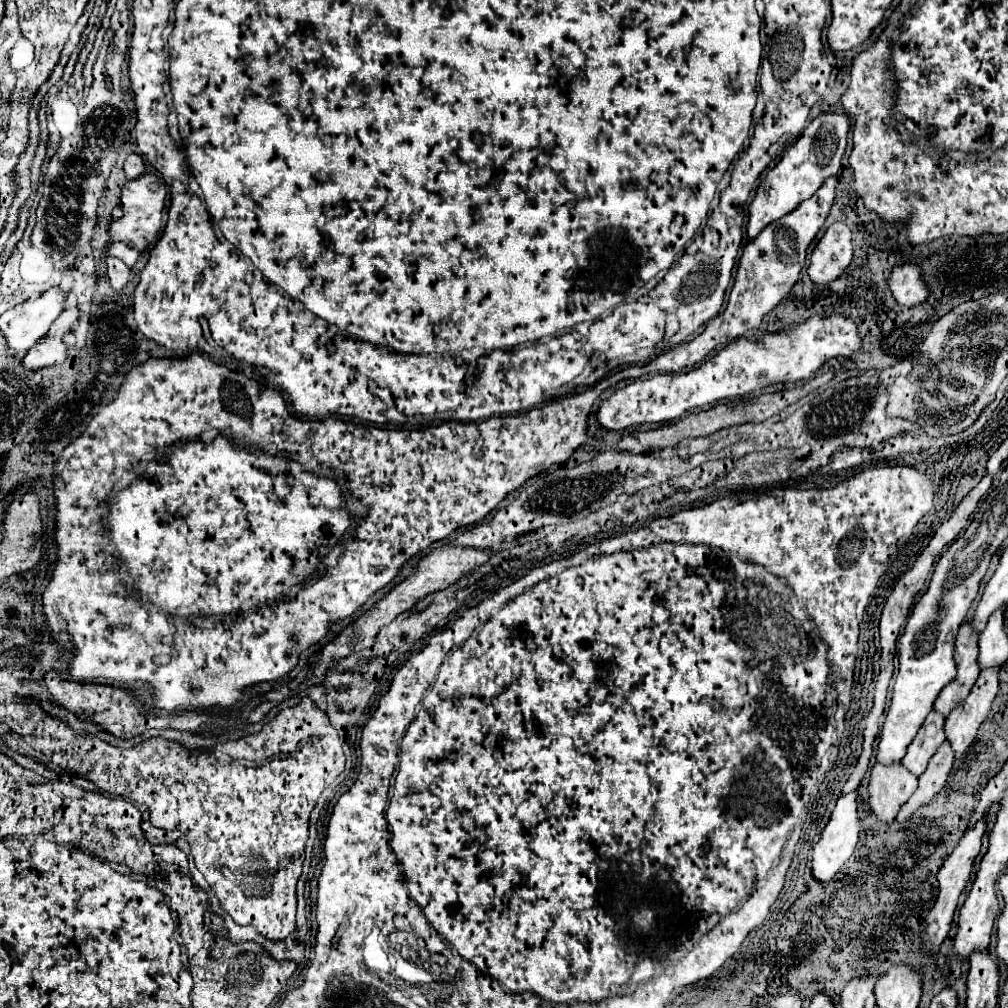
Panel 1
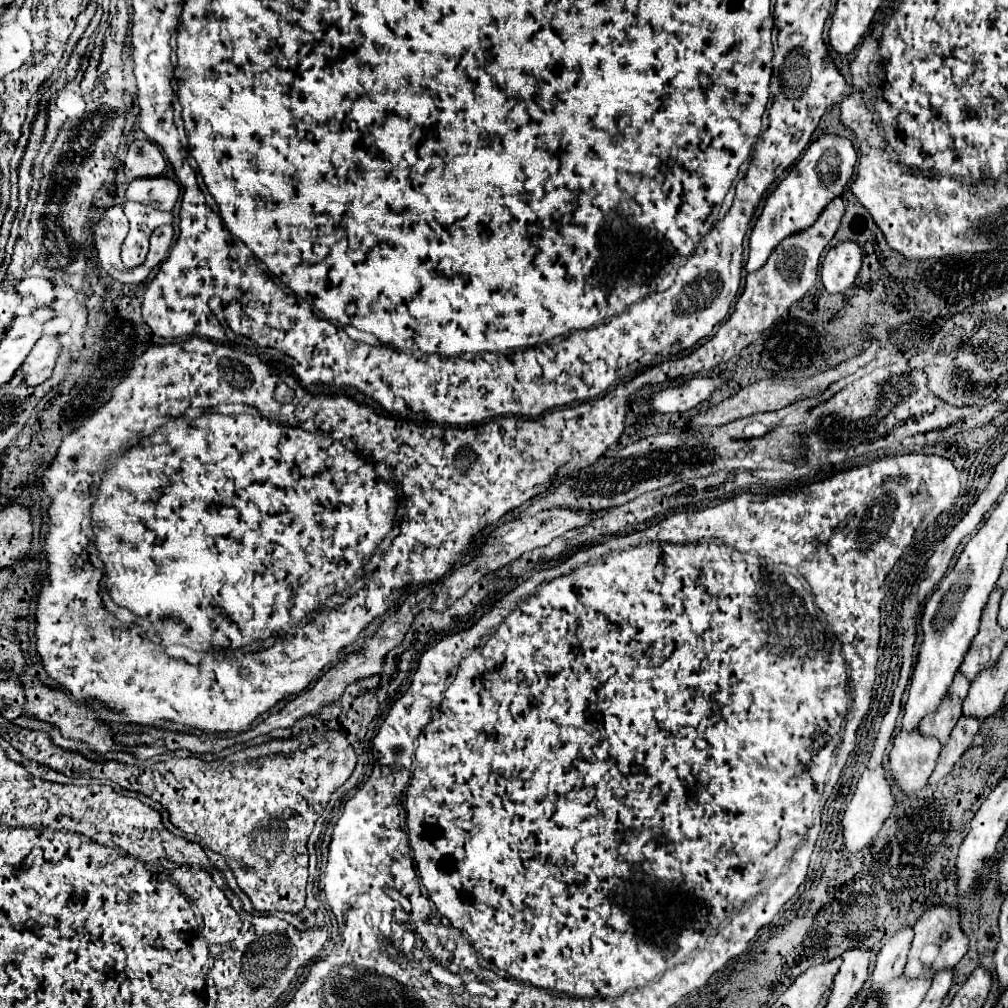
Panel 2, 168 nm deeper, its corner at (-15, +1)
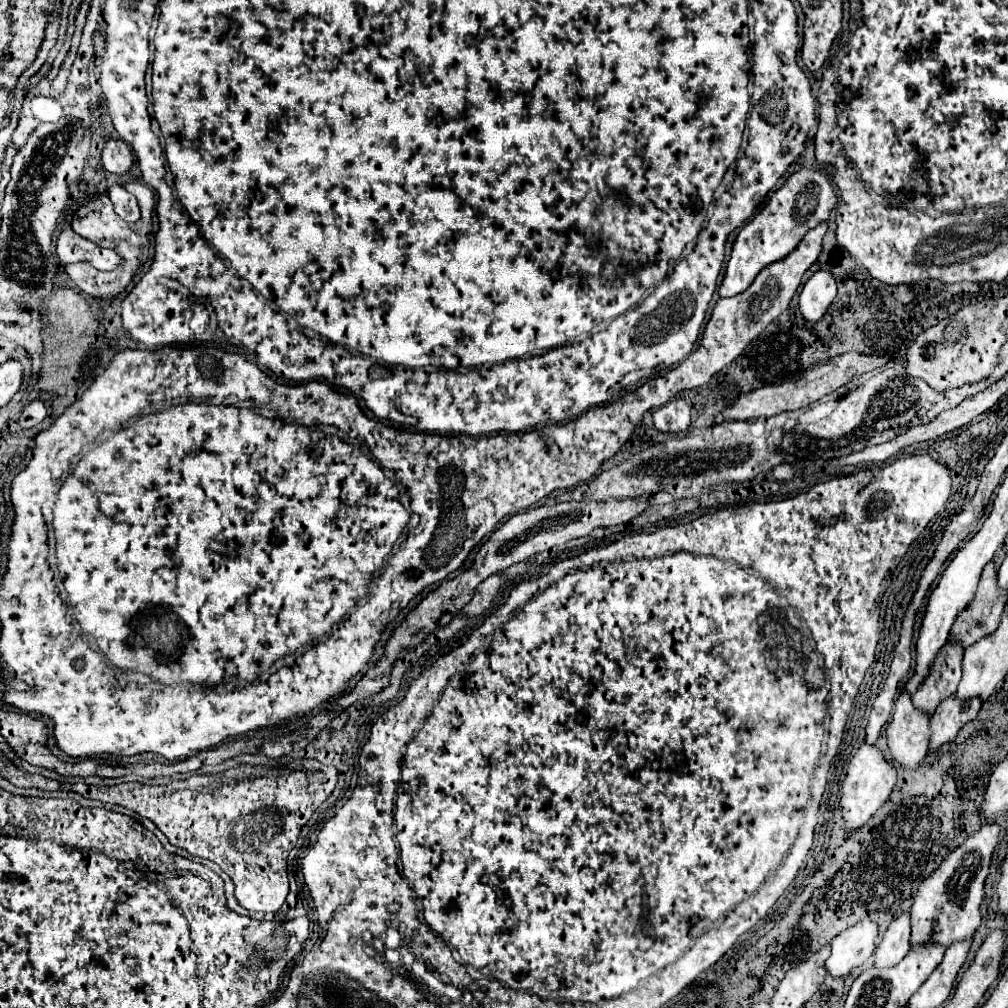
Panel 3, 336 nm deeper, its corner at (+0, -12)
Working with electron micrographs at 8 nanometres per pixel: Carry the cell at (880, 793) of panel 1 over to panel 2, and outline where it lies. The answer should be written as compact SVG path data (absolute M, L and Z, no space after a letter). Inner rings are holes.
M919 730L911 734L899 732L889 754L893 784L905 794L919 792L937 766L939 750L941 744L935 738L921 736Z

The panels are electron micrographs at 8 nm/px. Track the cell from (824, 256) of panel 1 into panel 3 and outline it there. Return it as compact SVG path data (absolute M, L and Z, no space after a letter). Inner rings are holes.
M816 271L802 287L798 309L804 321L816 323L824 317L826 309L836 297L836 281L828 271Z

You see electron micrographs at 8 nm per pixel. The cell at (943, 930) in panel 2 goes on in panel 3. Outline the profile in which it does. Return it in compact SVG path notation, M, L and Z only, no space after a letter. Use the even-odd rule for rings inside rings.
M984 821L978 831L970 833L962 845L958 845L932 875L928 875L914 897L912 913L912 943L936 941L940 945L950 945L954 941L966 939L978 929L982 921L980 905L984 901L984 883L990 873L992 853L998 845L1000 825L996 821Z

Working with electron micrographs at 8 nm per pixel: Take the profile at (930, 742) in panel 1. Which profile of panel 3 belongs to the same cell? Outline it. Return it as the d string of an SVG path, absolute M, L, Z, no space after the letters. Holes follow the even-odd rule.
M948 639L948 643L940 649L940 655L936 655L932 671L924 677L924 683L920 683L912 697L916 709L932 715L938 703L956 691L962 677L962 655L964 647Z

